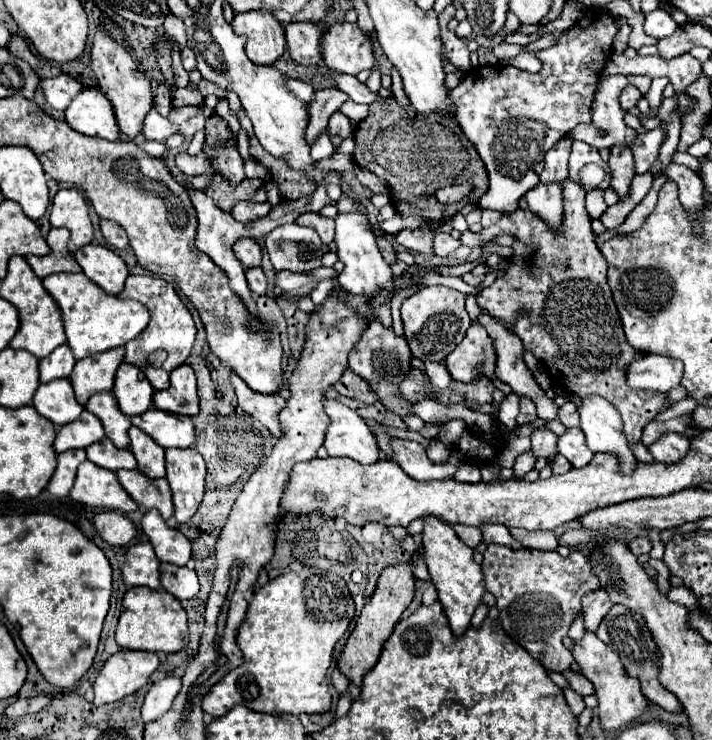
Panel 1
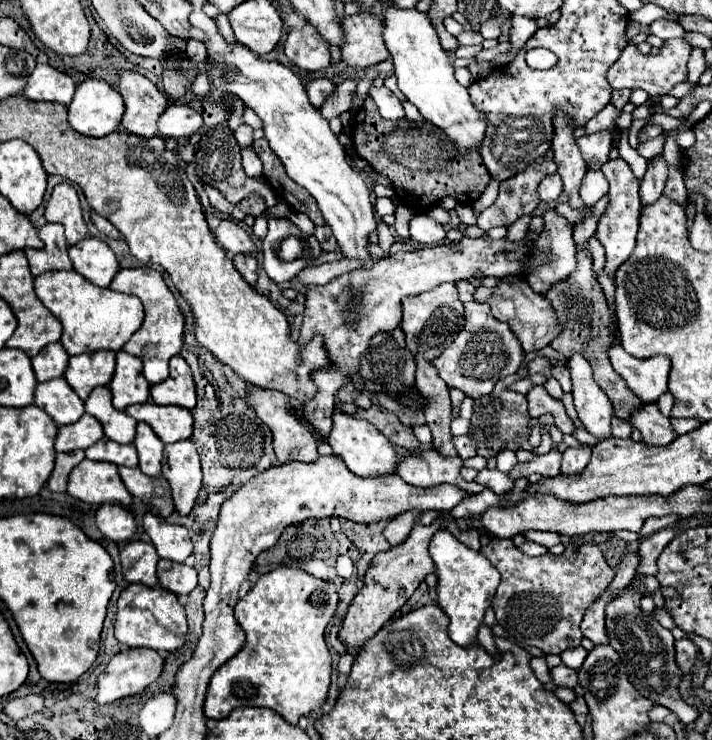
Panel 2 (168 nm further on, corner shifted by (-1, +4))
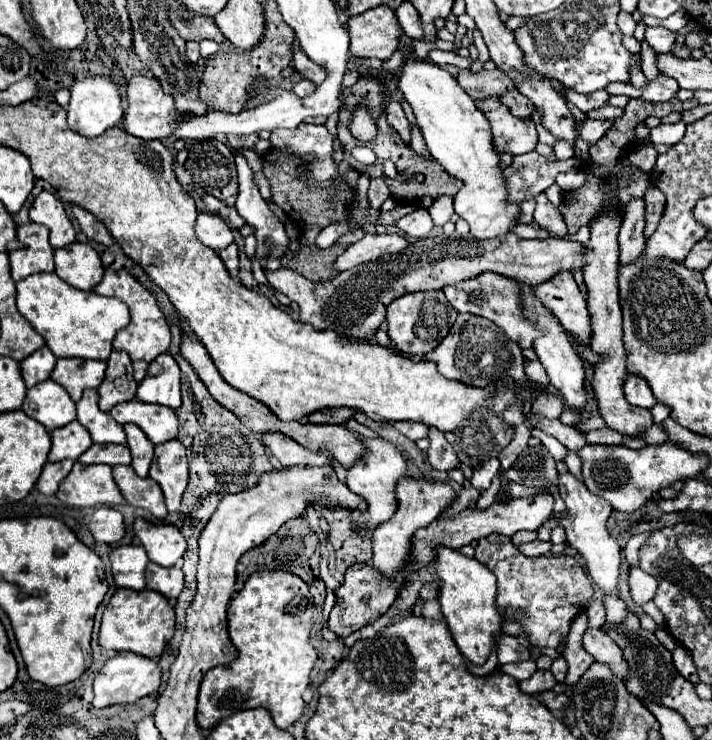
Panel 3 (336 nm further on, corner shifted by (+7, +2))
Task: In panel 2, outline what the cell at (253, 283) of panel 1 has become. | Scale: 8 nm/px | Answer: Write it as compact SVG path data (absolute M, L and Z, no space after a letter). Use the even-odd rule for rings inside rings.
M234 255L234 267L240 271L240 275L254 287L256 281L258 281L258 275L256 275L256 257L252 255Z

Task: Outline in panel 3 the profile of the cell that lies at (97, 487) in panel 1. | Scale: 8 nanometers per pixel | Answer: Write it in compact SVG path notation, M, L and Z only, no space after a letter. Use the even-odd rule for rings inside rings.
M74 463L70 475L60 483L56 497L72 507L120 505L124 497L112 479L110 465L82 465Z

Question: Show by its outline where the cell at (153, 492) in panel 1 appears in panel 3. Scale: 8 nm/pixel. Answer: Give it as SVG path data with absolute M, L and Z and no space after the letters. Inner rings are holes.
M116 465L112 469L112 473L114 473L114 481L118 483L124 499L130 505L142 507L158 519L164 519L168 515L166 505L164 505L164 497L162 497L162 489L150 477L146 477L146 479L138 477L130 465L128 467Z

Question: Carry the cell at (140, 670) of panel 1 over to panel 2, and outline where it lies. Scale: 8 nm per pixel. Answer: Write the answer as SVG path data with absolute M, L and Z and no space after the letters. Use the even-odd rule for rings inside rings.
M126 649L114 655L98 675L98 695L100 705L112 703L116 699L136 695L156 681L162 673L164 659L154 649Z

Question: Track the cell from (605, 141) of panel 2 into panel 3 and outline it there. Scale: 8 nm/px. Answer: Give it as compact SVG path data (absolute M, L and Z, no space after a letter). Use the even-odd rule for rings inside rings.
M586 119L582 129L580 129L580 137L586 143L594 143L598 141L608 129L612 127L612 119Z

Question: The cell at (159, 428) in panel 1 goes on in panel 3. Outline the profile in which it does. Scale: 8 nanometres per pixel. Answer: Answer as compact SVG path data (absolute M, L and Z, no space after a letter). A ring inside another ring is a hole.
M138 399L114 405L110 415L120 423L138 425L152 443L166 443L178 435L178 417L164 405L146 405Z

